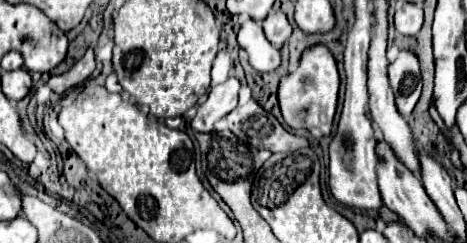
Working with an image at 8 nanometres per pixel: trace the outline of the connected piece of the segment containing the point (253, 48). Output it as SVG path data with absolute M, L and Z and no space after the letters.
M254 19L244 21L244 25L240 27L240 33L238 33L238 43L242 49L246 49L246 53L250 57L250 65L256 71L270 73L280 67L282 55L276 47L272 47L272 43L268 43L268 39L264 37L262 25L258 21L254 21Z

